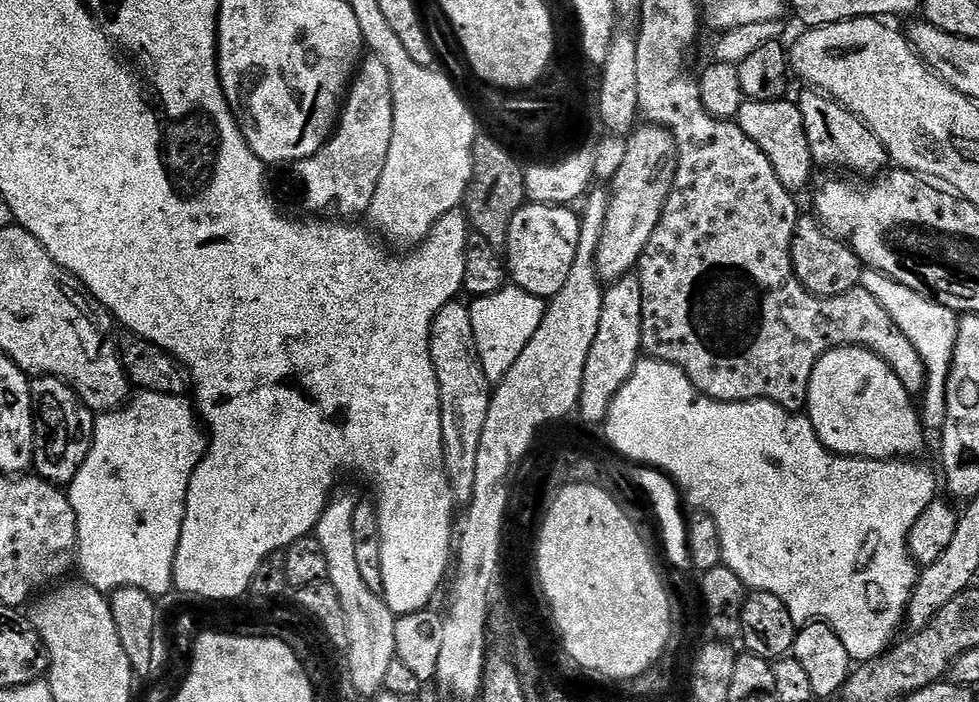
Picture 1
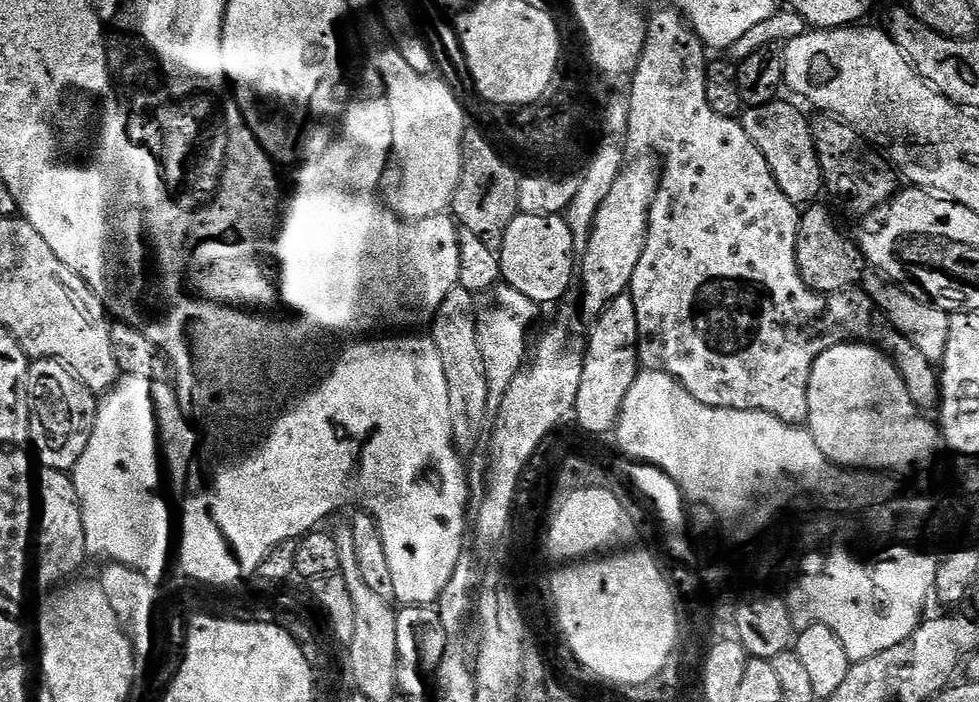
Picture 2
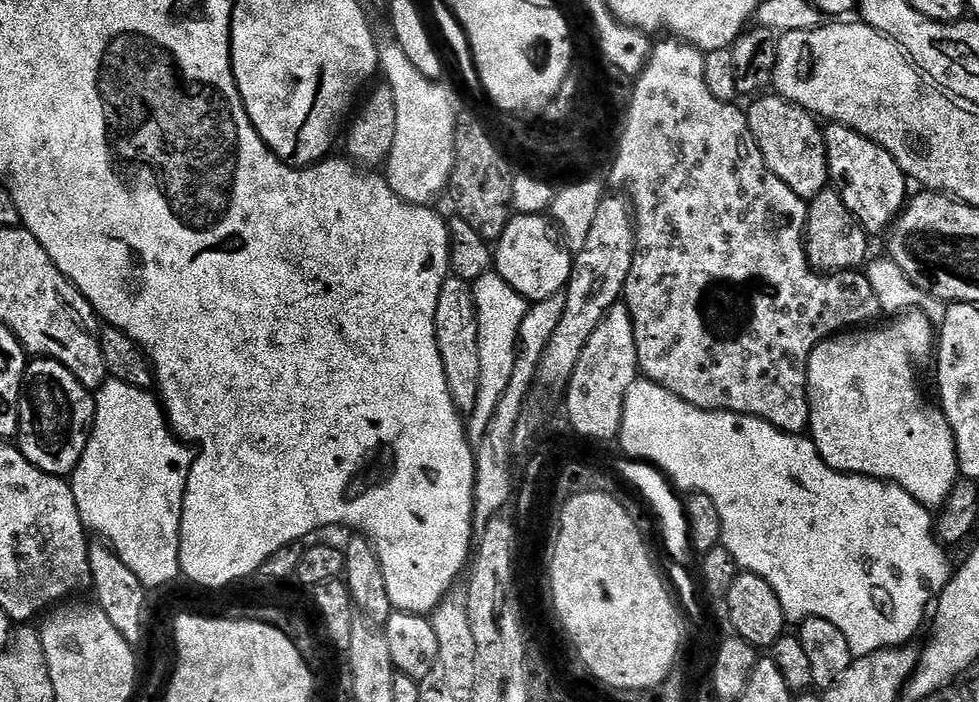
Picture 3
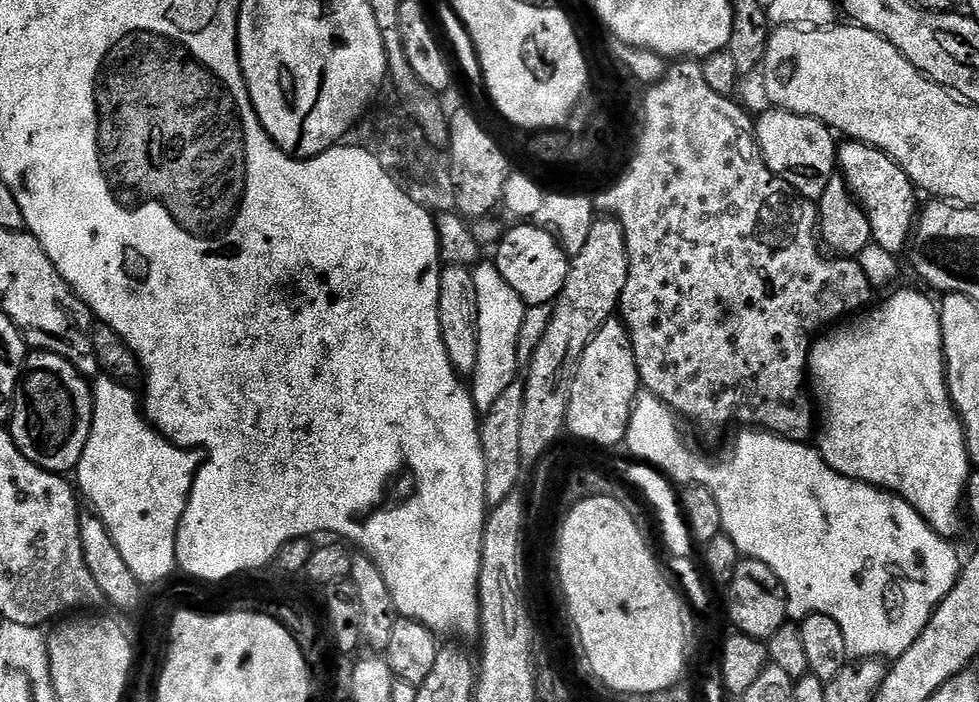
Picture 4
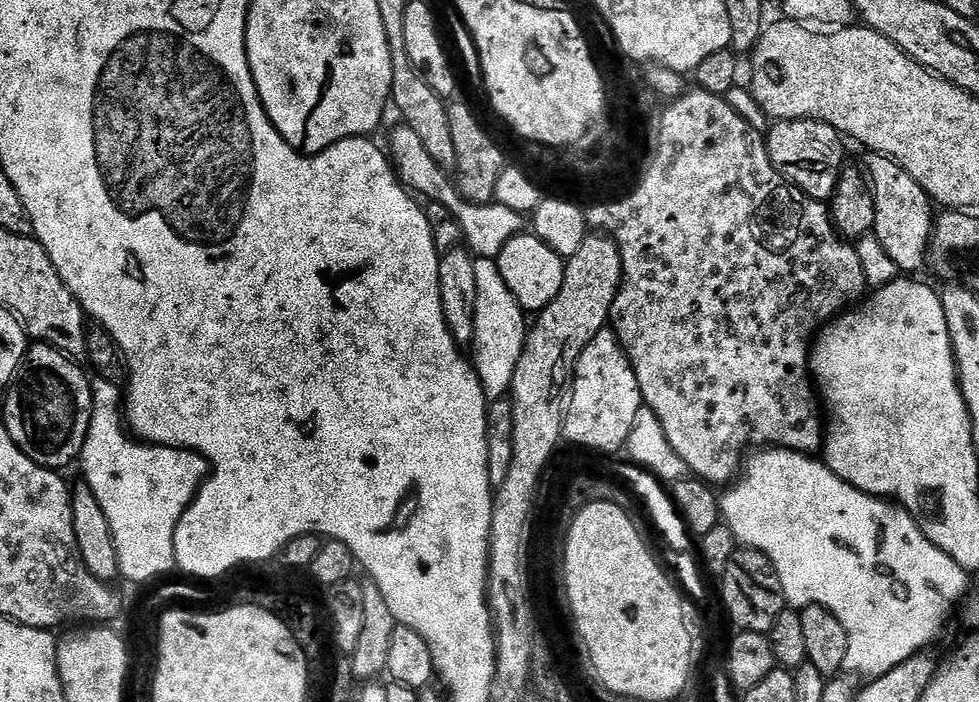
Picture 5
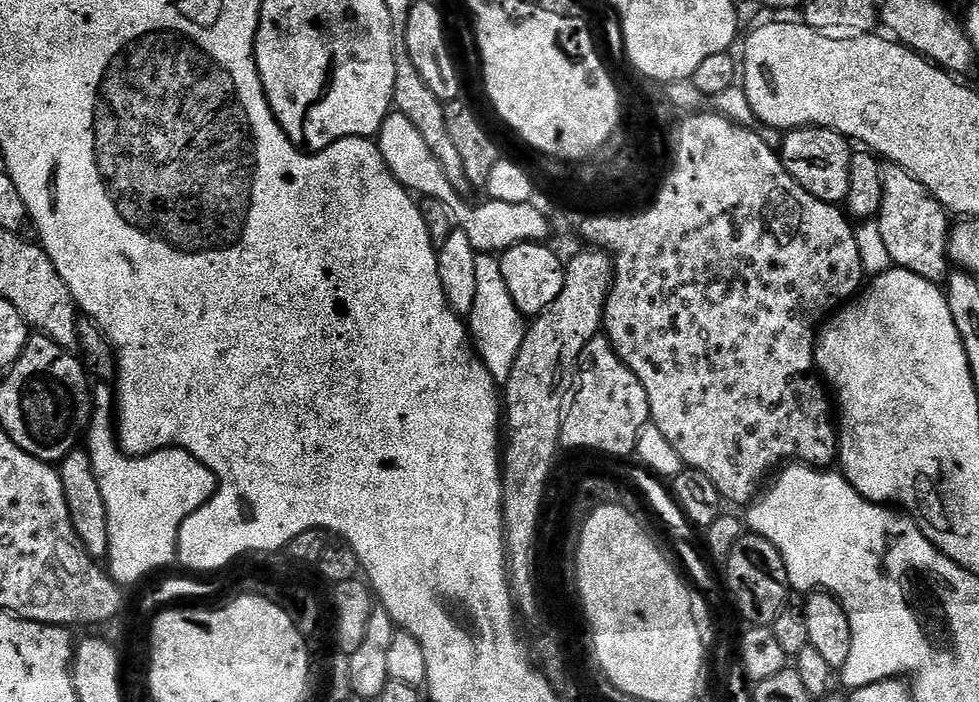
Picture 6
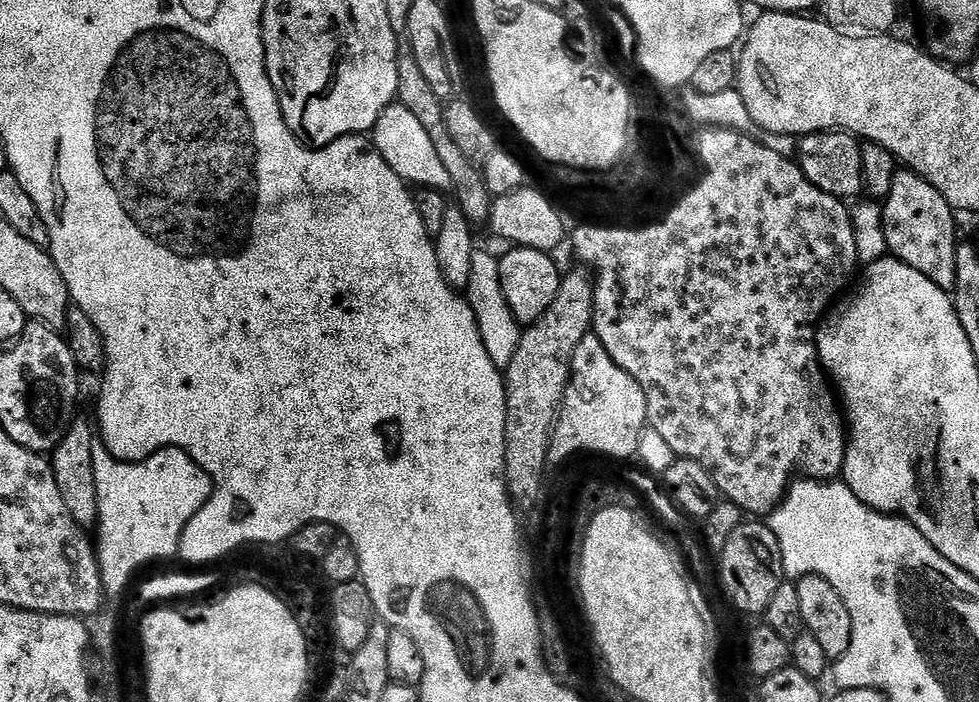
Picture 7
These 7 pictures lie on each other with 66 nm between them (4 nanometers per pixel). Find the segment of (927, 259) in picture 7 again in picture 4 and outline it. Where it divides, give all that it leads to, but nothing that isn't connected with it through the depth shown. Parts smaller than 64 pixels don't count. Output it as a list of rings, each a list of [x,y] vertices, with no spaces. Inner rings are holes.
[[[845,139],[838,148],[838,168],[852,196],[868,213],[870,229],[873,230],[871,243],[882,246],[882,250],[903,253],[903,248],[905,251],[909,247],[918,219],[918,189],[902,166],[898,166],[898,162],[891,160],[882,150]]]

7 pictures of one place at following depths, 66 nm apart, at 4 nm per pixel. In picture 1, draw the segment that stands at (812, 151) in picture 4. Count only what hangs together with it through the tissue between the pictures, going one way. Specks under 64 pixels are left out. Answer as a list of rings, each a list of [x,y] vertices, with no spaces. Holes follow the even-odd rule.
[[[745,99],[740,107],[738,117],[740,129],[756,143],[758,150],[770,158],[770,166],[774,166],[774,174],[778,174],[778,182],[786,186],[789,192],[800,194],[812,176],[814,161],[810,154],[810,142],[806,142],[806,126],[802,126],[802,114],[799,103],[778,100]]]

